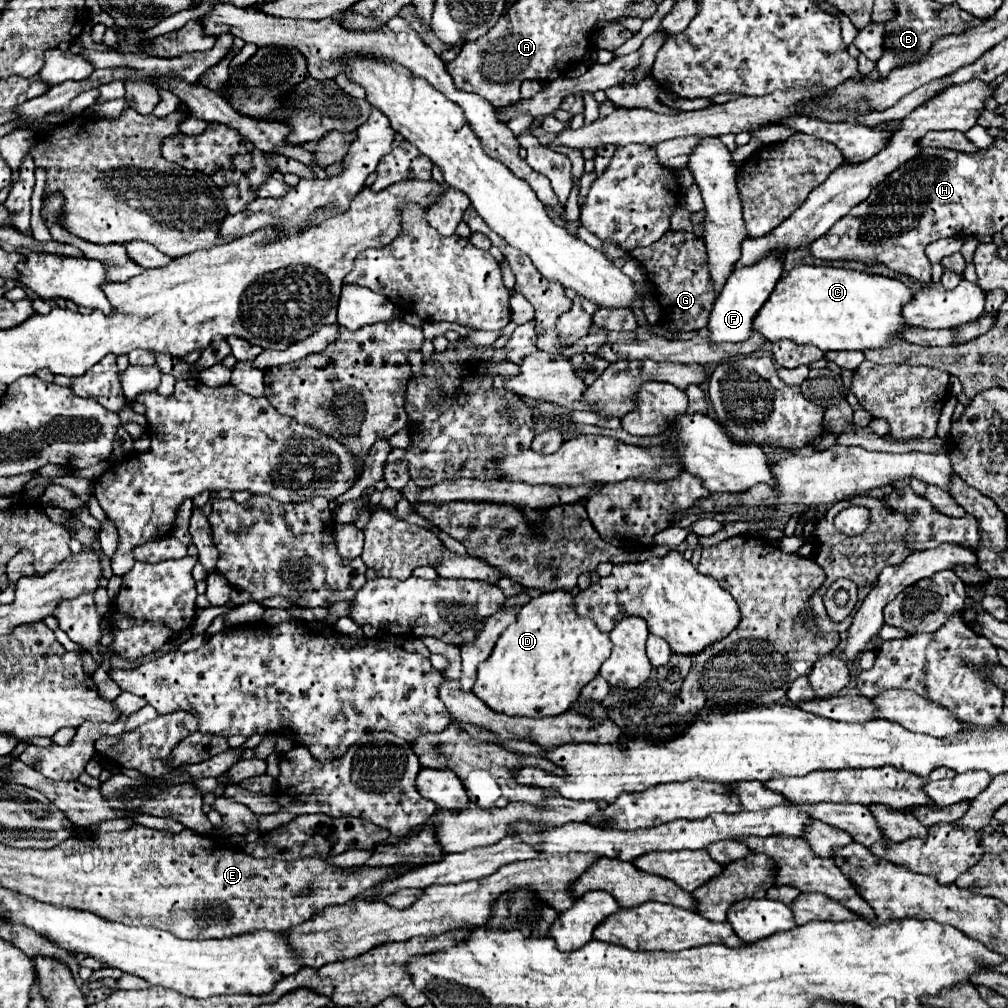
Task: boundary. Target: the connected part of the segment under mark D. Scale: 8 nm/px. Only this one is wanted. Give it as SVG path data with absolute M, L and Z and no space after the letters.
M564 590L544 592L524 604L512 622L498 638L492 654L478 666L478 680L472 692L492 710L508 716L546 718L564 714L572 702L578 700L580 690L598 674L602 662L610 656L612 642L606 632L600 632L592 618L576 614L574 596Z

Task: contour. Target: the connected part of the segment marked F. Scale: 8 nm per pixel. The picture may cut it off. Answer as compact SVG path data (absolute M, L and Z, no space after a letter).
M764 260L764 264L756 264L756 268L740 268L740 272L732 272L714 302L708 330L710 342L724 344L724 342L744 342L754 332L754 316L762 308L762 304L772 294L778 278L782 274L782 260Z

